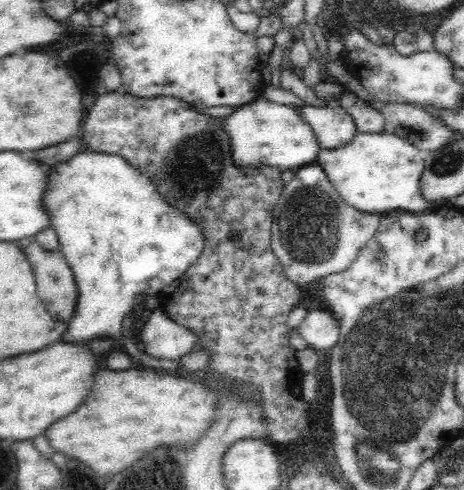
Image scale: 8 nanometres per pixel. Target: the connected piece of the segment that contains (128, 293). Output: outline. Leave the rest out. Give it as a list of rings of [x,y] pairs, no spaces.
[[[76,152],[70,160],[58,164],[56,168],[50,170],[48,174],[48,182],[46,182],[46,194],[42,196],[42,205],[44,209],[48,211],[48,217],[50,217],[50,226],[56,231],[58,235],[59,251],[64,255],[68,266],[72,269],[72,274],[77,284],[78,296],[76,301],[76,312],[74,316],[70,318],[68,323],[68,328],[66,332],[62,335],[62,341],[64,343],[76,343],[82,340],[88,340],[88,338],[94,338],[94,336],[114,336],[118,340],[122,340],[122,324],[124,317],[126,317],[130,312],[133,312],[138,306],[142,306],[144,300],[150,296],[157,296],[158,292],[164,288],[167,284],[170,284],[172,280],[180,279],[181,276],[188,270],[188,267],[194,266],[196,259],[202,254],[204,248],[204,235],[202,235],[202,229],[200,229],[200,224],[196,223],[194,219],[186,216],[186,213],[172,208],[172,204],[168,204],[158,188],[146,180],[146,175],[137,171],[136,168],[128,164],[126,159],[123,159],[118,155],[111,155],[102,152]]]

